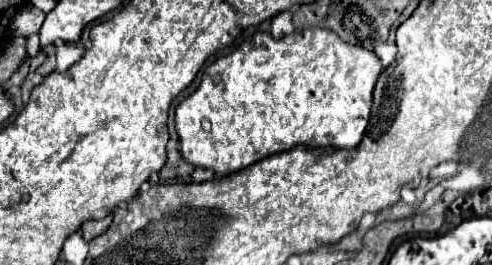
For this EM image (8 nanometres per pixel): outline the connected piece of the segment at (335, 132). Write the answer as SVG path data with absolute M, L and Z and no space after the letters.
M308 28L278 40L268 32L258 32L234 52L208 66L200 88L178 104L174 122L180 154L184 162L196 168L228 176L266 156L292 150L298 144L308 148L354 148L368 126L372 90L380 72L382 64L374 52L342 42L332 30Z

